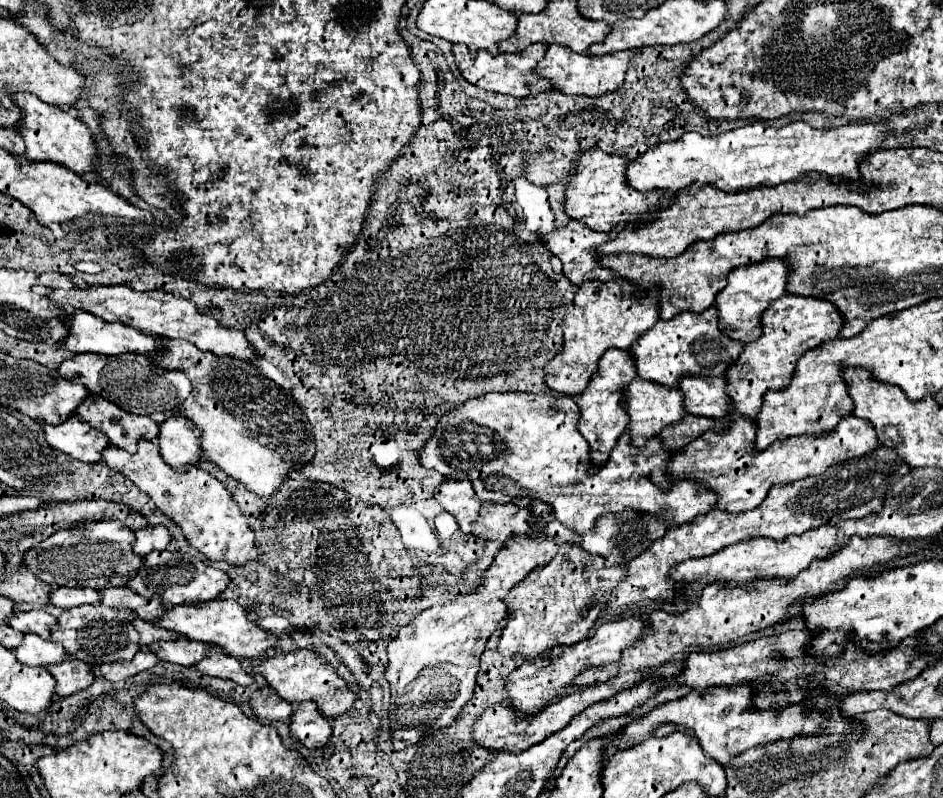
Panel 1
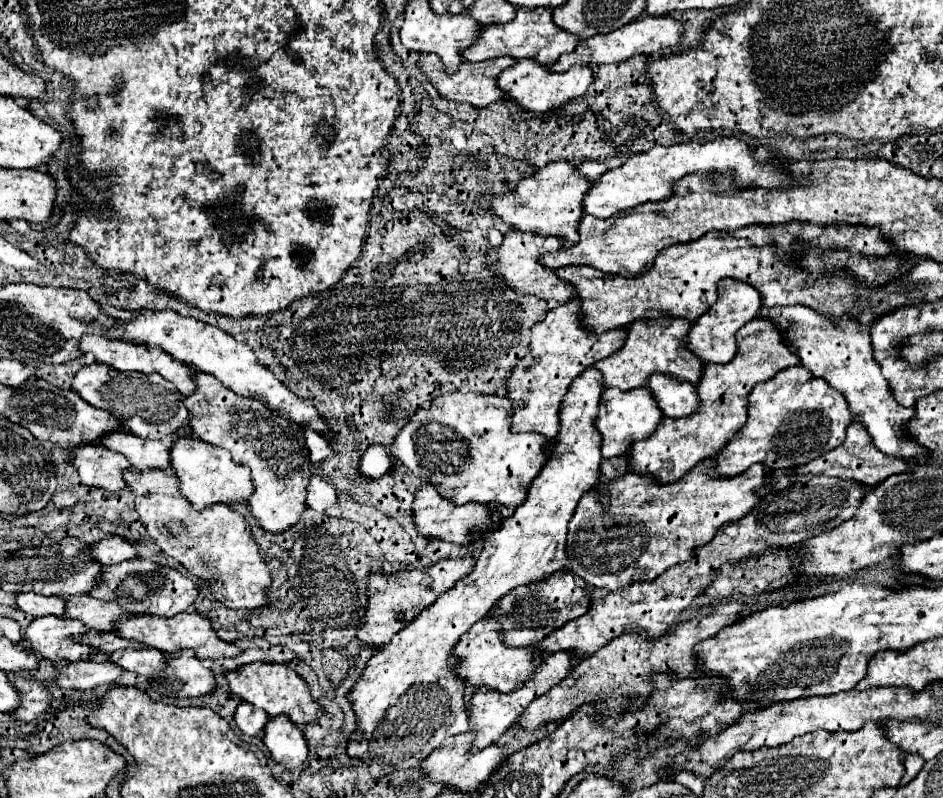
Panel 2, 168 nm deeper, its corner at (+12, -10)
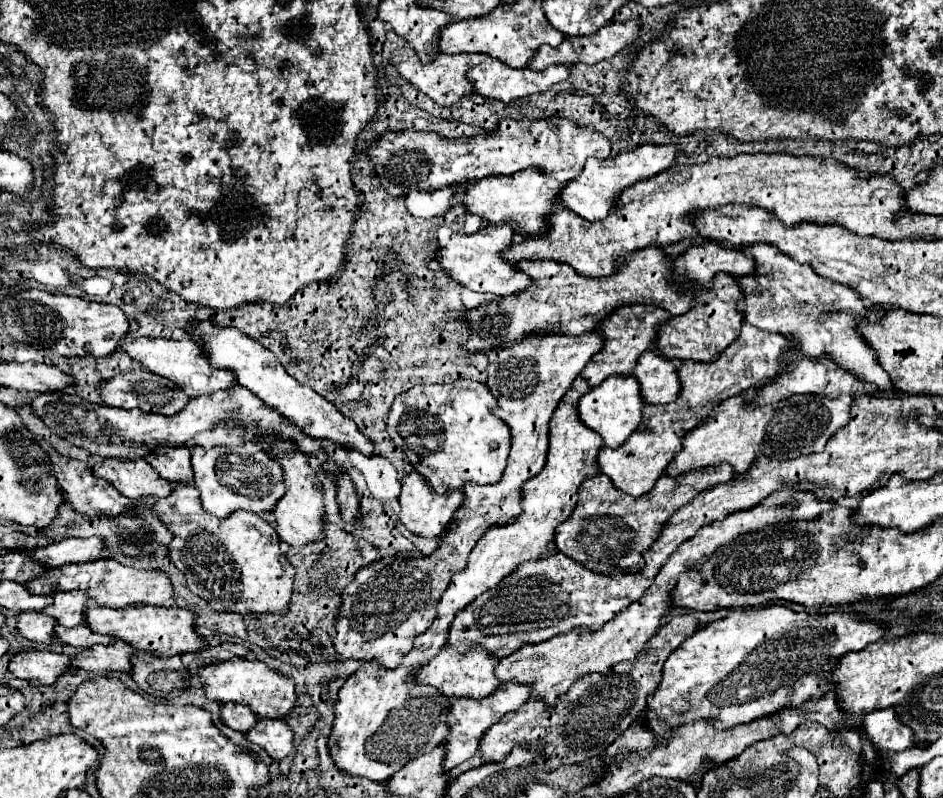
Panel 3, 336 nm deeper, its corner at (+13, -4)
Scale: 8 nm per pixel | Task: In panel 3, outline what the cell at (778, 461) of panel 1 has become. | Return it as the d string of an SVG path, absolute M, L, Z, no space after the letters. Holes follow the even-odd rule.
M718 464L710 468L692 470L680 474L678 478L670 478L664 474L658 478L656 486L638 498L624 494L622 490L614 488L606 474L596 474L582 482L580 496L576 510L572 512L570 520L558 528L556 546L560 552L570 556L572 560L580 562L584 568L596 574L612 574L612 572L628 572L638 574L644 568L642 554L652 548L652 544L660 538L664 524L668 518L688 502L692 502L704 490L712 486L730 482L736 478L736 472L730 464Z

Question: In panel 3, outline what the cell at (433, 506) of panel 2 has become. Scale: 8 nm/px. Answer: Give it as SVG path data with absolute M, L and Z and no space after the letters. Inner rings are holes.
M410 472L404 480L402 480L402 494L400 494L400 504L402 504L402 512L400 512L400 520L402 524L424 538L438 538L440 534L444 534L444 530L448 528L452 516L456 514L456 510L462 506L464 494L462 492L454 492L448 496L440 496L432 490L430 482L418 474L418 472Z

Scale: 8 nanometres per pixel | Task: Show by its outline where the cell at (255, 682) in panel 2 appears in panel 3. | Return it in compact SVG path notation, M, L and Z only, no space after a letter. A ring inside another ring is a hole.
M232 658L226 662L212 662L200 670L200 678L210 700L246 704L260 718L284 718L292 712L298 698L294 692L294 678L268 668L260 660Z

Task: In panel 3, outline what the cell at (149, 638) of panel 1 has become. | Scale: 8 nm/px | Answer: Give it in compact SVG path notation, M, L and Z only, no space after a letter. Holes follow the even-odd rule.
M56 626L56 634L64 644L70 646L78 646L78 648L90 648L94 644L112 644L114 638L112 636L100 636L96 632L92 632L88 626L76 626L76 628L64 628L64 626Z

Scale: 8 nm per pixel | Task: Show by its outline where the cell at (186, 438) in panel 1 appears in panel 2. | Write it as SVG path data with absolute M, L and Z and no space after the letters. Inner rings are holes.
M179 438L171 446L171 468L181 480L183 496L187 496L195 510L203 510L211 504L247 504L251 492L255 492L251 470L245 464L235 464L235 460L231 460L231 452L225 448L215 448L195 438Z

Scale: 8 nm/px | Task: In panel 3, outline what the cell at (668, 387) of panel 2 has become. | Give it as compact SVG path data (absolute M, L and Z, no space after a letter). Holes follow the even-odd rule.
M654 352L638 358L636 368L632 370L640 382L642 398L648 404L670 404L680 396L680 378L676 366Z

